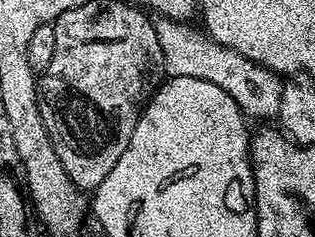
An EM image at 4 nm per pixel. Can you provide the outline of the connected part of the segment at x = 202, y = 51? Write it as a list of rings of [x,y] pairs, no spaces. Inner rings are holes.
[[[165,16],[154,22],[160,48],[164,52],[166,74],[170,76],[196,76],[196,80],[208,80],[208,84],[220,84],[228,96],[236,100],[242,113],[254,118],[277,119],[282,99],[283,79],[274,71],[256,64],[227,46],[215,42],[209,34],[186,20],[175,20]]]

